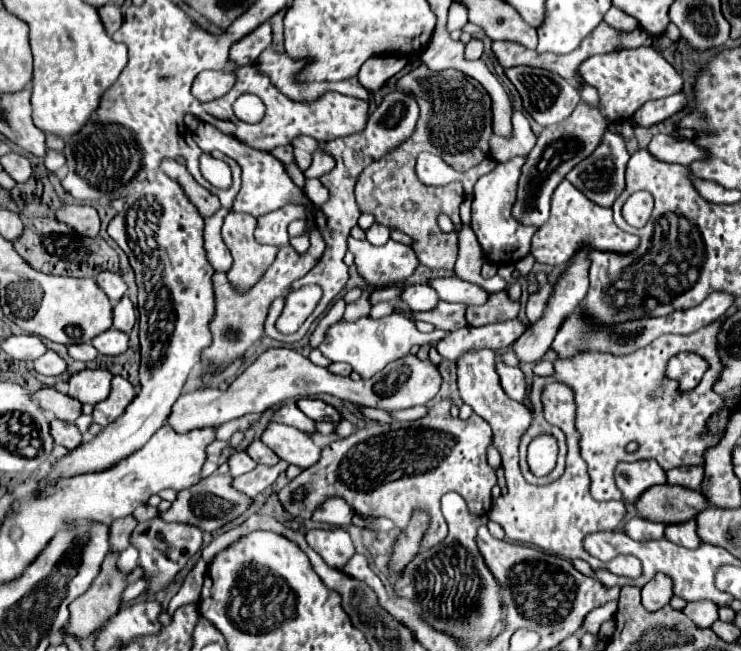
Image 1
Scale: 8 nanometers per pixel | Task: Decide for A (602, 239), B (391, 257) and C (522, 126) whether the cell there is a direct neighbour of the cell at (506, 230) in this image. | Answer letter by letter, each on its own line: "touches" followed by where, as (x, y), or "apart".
A: touches (532, 238)
B: apart
C: touches (512, 157)

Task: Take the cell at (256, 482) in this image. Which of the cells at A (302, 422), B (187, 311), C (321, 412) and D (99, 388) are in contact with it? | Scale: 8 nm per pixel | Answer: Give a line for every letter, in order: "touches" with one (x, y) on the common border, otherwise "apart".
A: apart
B: apart
C: apart
D: apart

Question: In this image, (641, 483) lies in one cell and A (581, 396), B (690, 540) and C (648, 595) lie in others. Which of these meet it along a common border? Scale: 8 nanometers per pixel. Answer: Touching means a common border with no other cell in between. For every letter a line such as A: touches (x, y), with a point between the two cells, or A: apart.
A: touches (632, 461)
B: apart
C: apart

